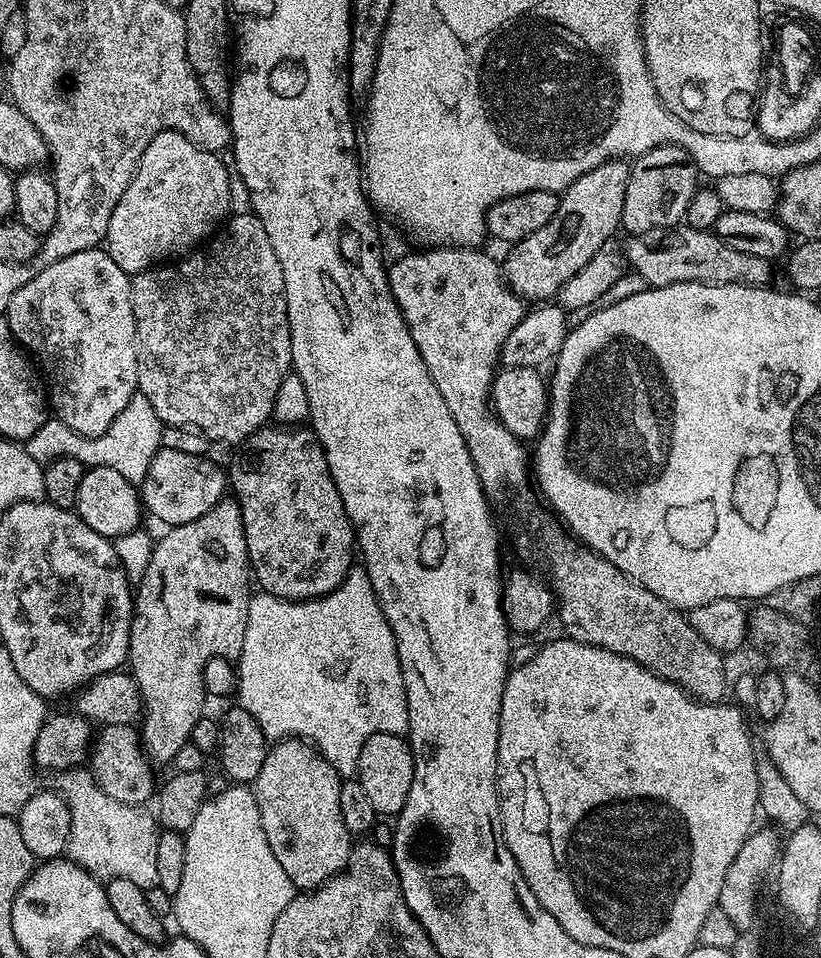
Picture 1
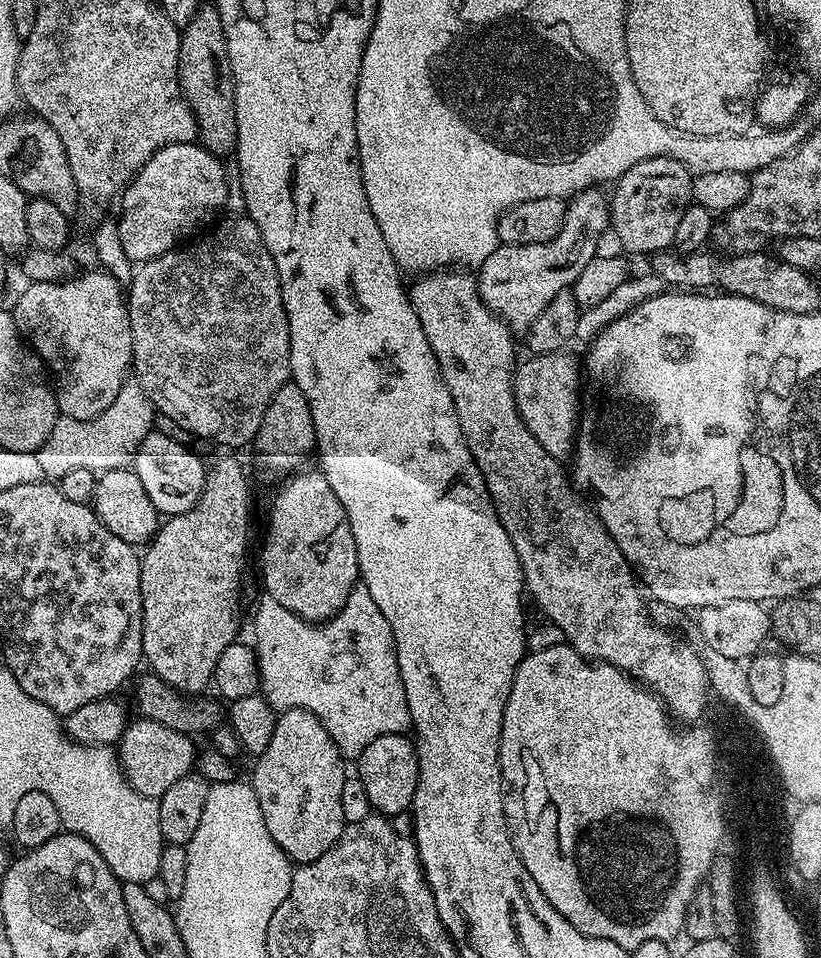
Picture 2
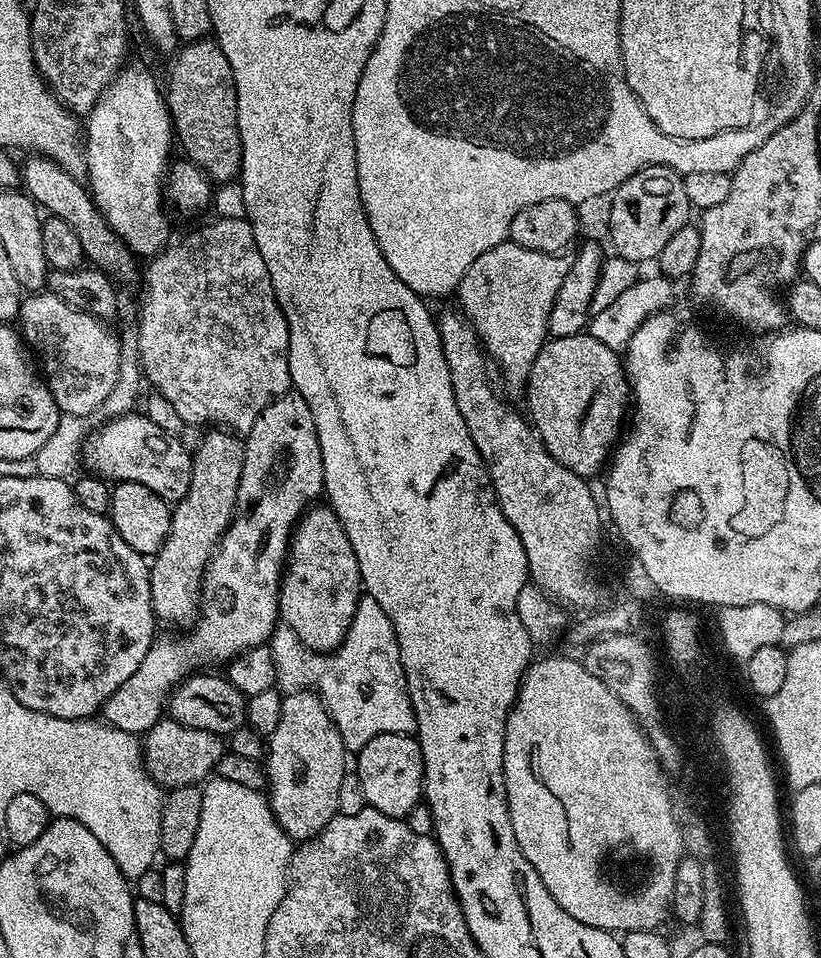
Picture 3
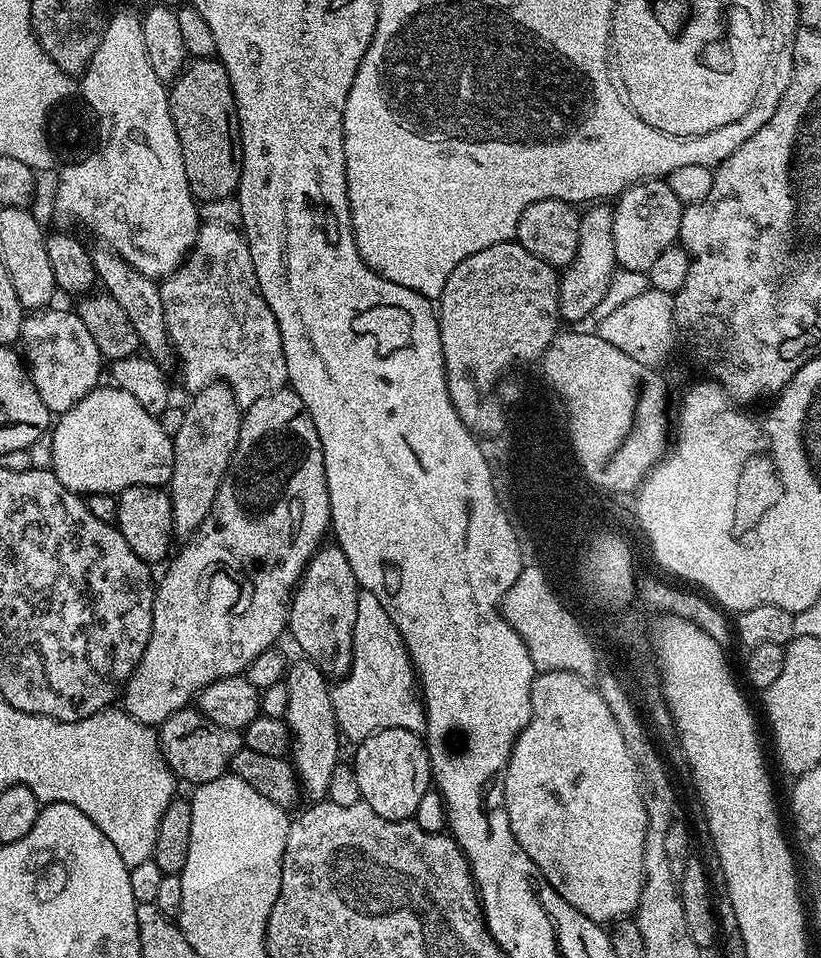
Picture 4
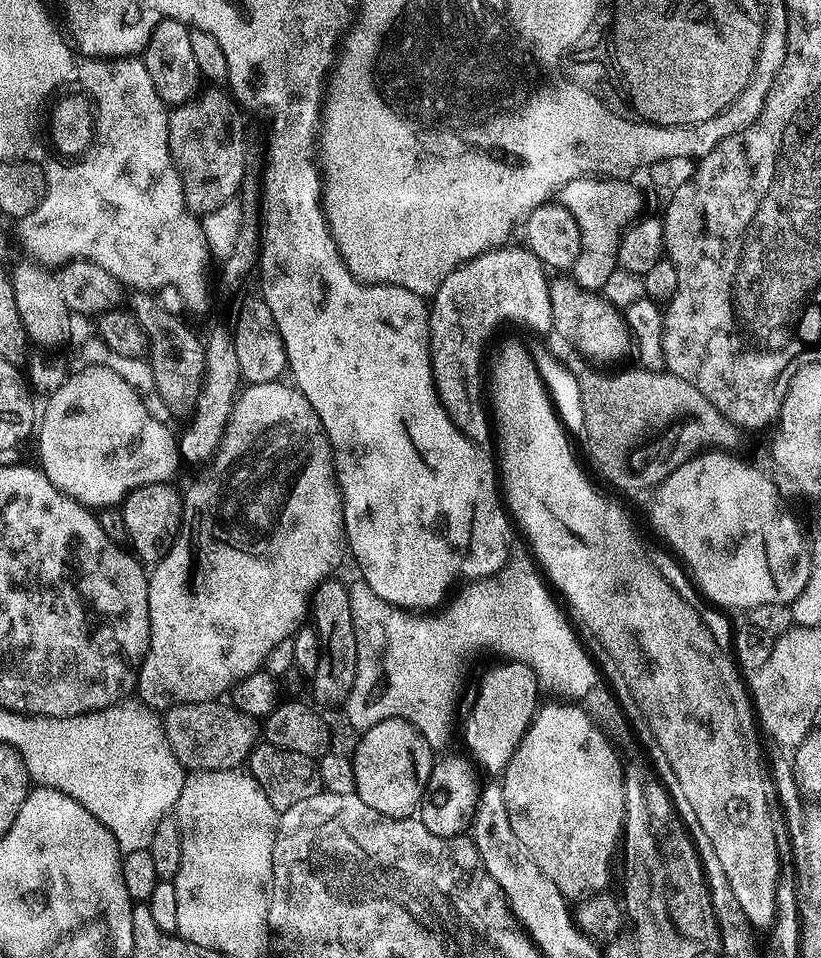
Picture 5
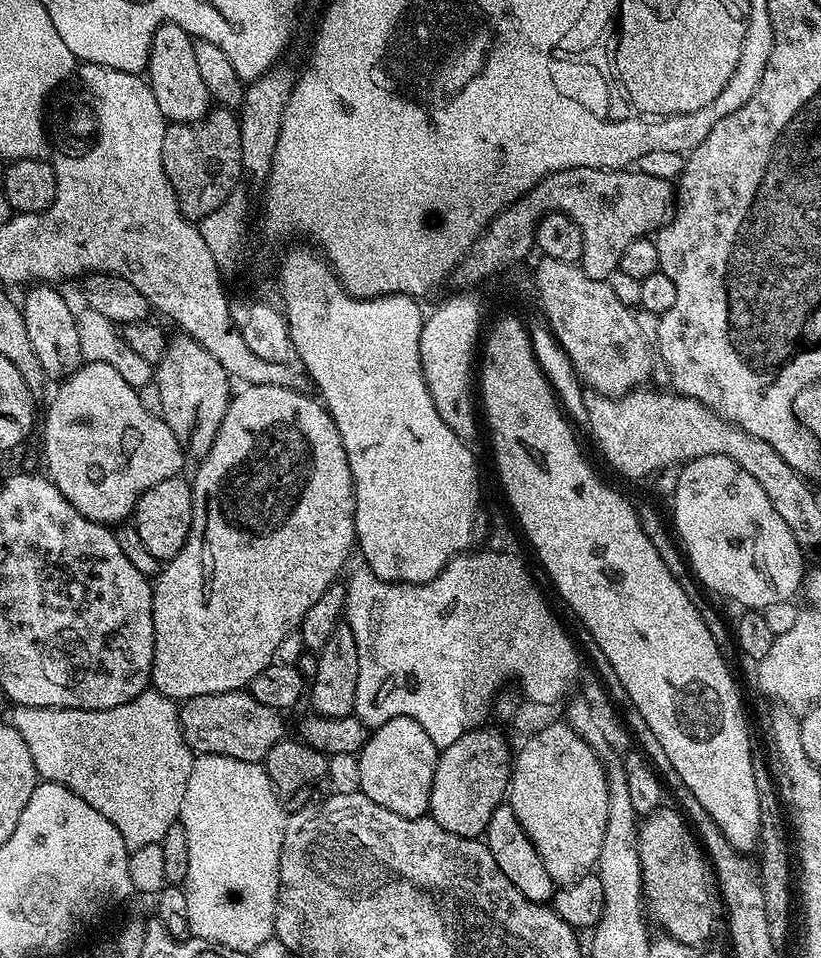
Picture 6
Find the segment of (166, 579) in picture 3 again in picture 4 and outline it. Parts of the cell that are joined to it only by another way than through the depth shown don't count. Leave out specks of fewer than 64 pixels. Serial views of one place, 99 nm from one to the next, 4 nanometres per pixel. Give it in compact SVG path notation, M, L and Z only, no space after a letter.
M223 381L208 384L185 407L184 423L173 438L174 474L168 483L173 531L189 537L212 511L225 472L232 464L243 420L240 404Z

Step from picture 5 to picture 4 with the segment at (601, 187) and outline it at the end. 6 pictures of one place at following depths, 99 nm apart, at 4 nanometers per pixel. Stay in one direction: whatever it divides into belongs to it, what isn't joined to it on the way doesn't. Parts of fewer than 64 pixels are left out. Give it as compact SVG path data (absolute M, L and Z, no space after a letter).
M604 202L593 203L589 208L592 209L580 217L578 254L574 254L574 262L570 262L560 276L560 319L567 323L569 320L572 326L591 317L594 306L598 306L606 295L606 286L610 286L610 278L618 267L614 254L612 208Z

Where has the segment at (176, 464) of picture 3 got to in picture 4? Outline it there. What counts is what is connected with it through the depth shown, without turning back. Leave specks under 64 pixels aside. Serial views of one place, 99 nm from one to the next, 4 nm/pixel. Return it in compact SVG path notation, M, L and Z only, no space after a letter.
M97 386L82 402L78 402L69 412L63 413L51 429L52 467L50 469L71 492L77 494L119 494L130 486L145 484L158 488L169 483L174 474L173 439L163 430L161 421L151 416L126 390L115 386Z

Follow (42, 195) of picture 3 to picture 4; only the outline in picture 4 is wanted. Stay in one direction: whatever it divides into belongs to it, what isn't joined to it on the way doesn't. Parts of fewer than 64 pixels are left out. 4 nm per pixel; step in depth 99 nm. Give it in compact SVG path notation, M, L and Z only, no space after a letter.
M96 246L91 249L91 253L99 287L112 296L114 302L122 306L122 310L126 310L134 330L138 330L141 349L157 364L168 366L174 360L174 349L166 330L166 310L162 306L160 284L153 277L134 270L130 262L123 260L110 247Z

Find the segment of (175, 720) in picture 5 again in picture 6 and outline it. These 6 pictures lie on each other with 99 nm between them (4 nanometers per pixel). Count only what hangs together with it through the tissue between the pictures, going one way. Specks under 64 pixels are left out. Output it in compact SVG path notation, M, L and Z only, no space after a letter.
M248 690L190 697L179 705L179 710L184 740L193 753L201 756L218 754L255 764L263 761L265 754L286 736L284 720L280 717L283 715L275 708L262 706Z

